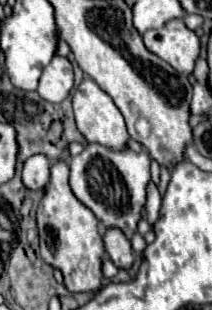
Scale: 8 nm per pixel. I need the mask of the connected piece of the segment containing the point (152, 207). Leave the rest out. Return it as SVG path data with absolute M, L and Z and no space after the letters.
M150 183L148 185L148 203L146 203L146 221L150 225L154 225L158 221L160 205L162 205L162 197L158 193L158 187L154 183Z

